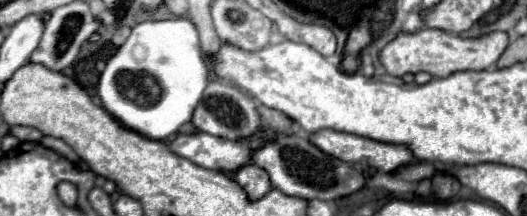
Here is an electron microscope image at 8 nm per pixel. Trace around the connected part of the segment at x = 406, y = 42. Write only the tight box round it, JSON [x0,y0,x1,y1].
[378,28,508,78]

